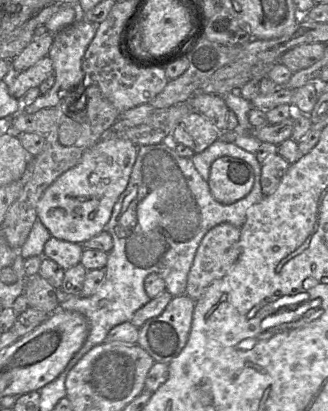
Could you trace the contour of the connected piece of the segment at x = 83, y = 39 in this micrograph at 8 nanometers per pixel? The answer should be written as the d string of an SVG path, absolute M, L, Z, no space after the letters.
M78 19L75 23L54 35L48 57L53 63L55 83L46 94L40 95L33 104L23 107L22 111L32 114L44 108L54 108L67 93L84 84L83 58L96 35L99 24Z

